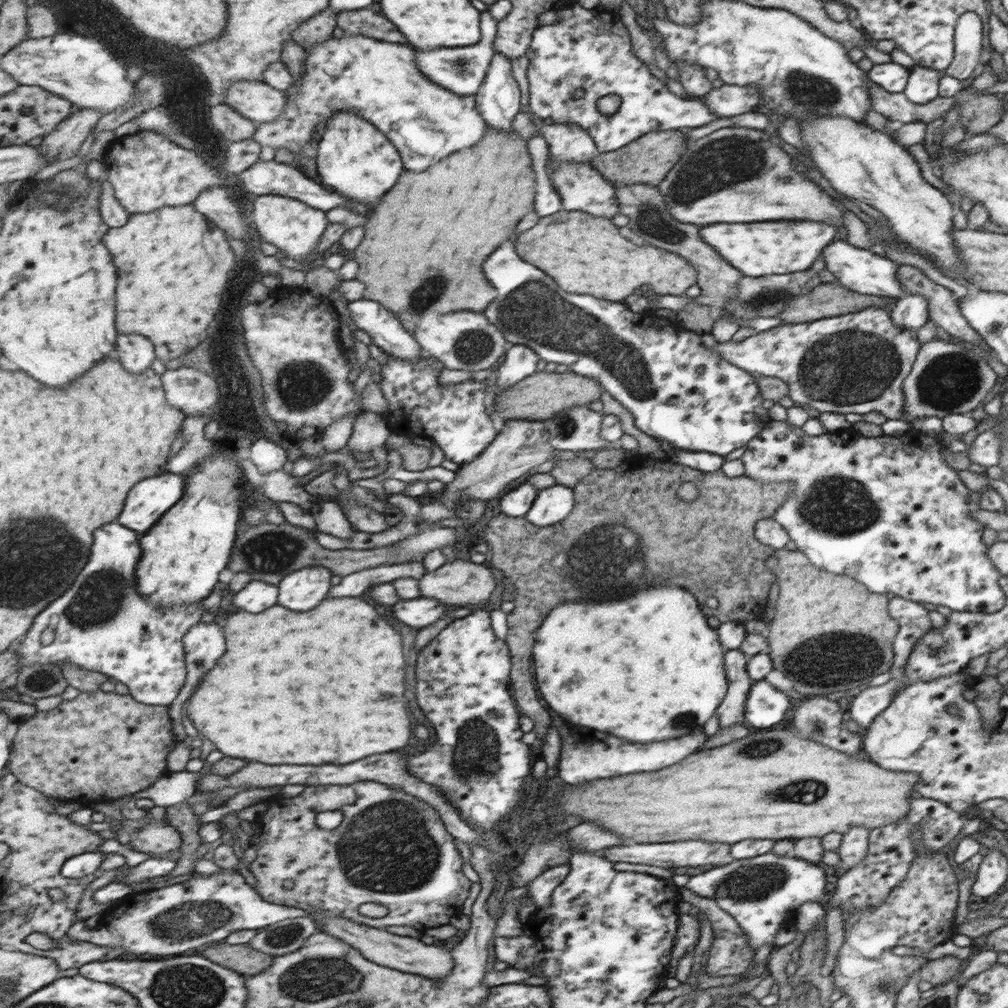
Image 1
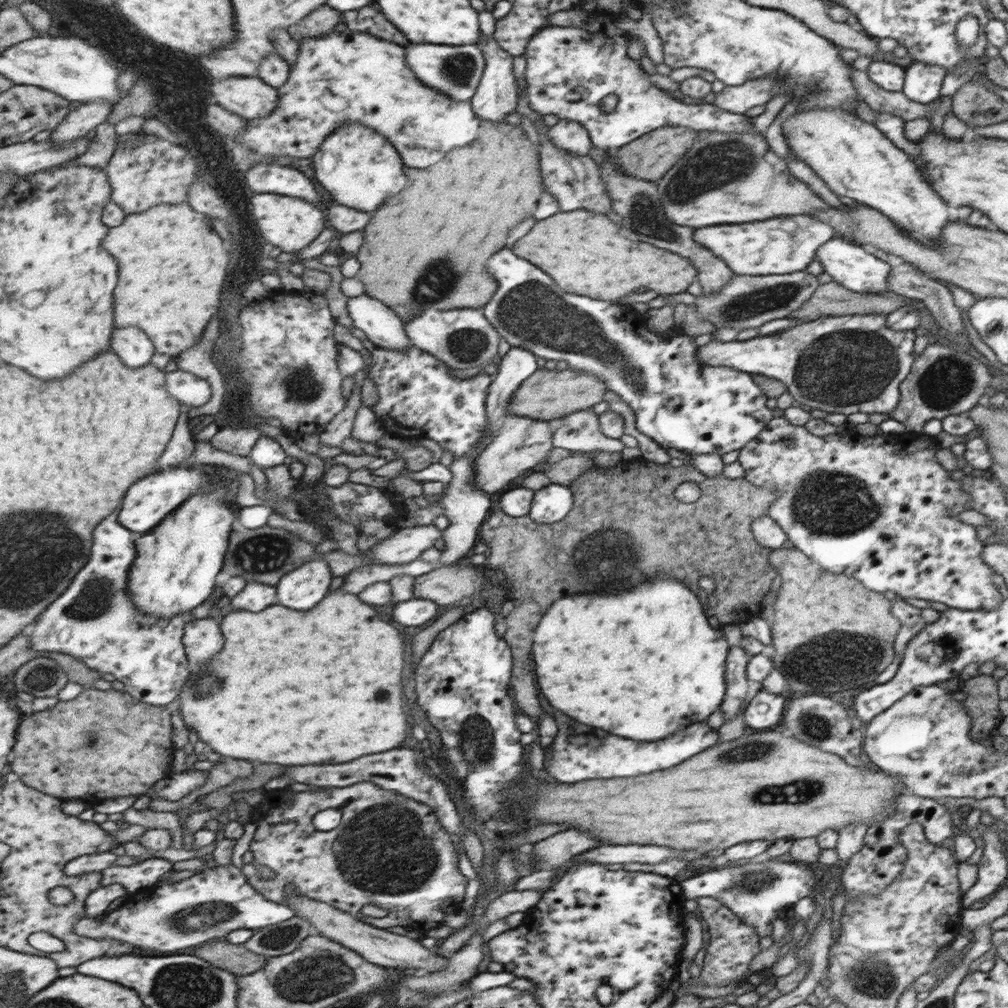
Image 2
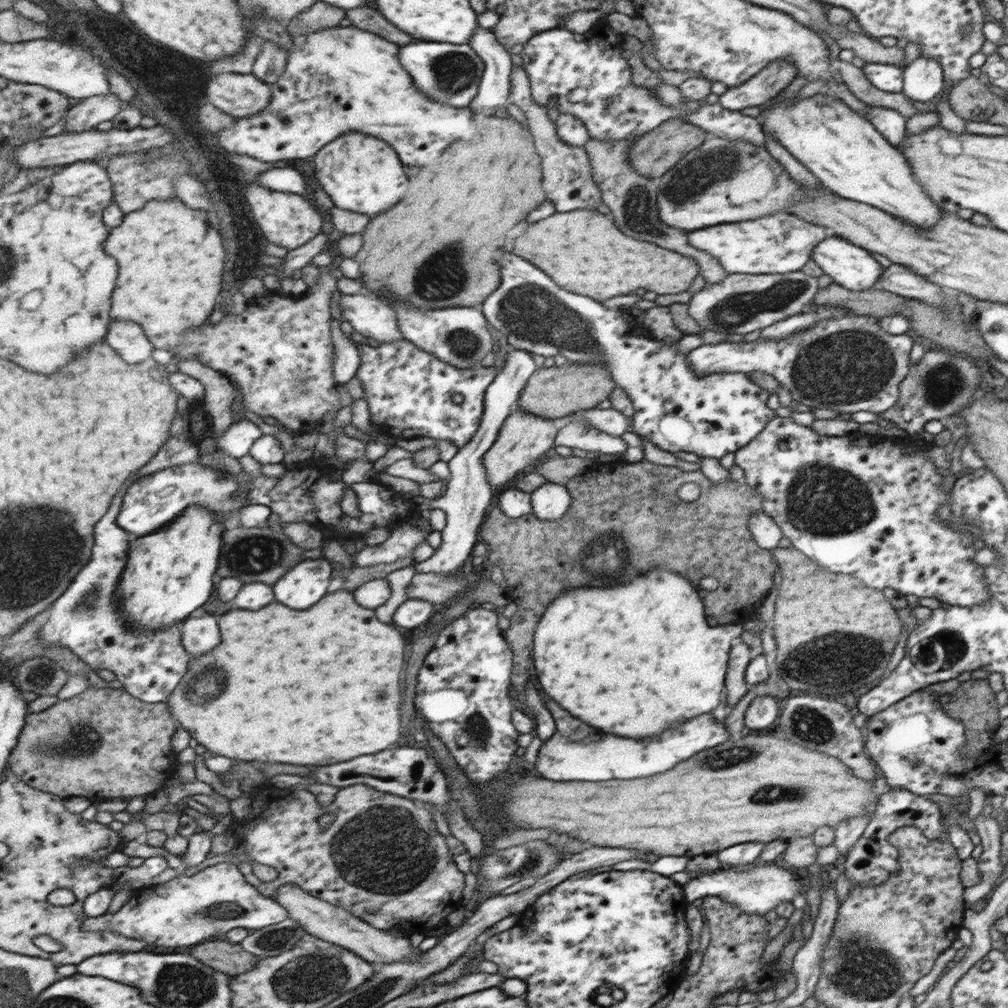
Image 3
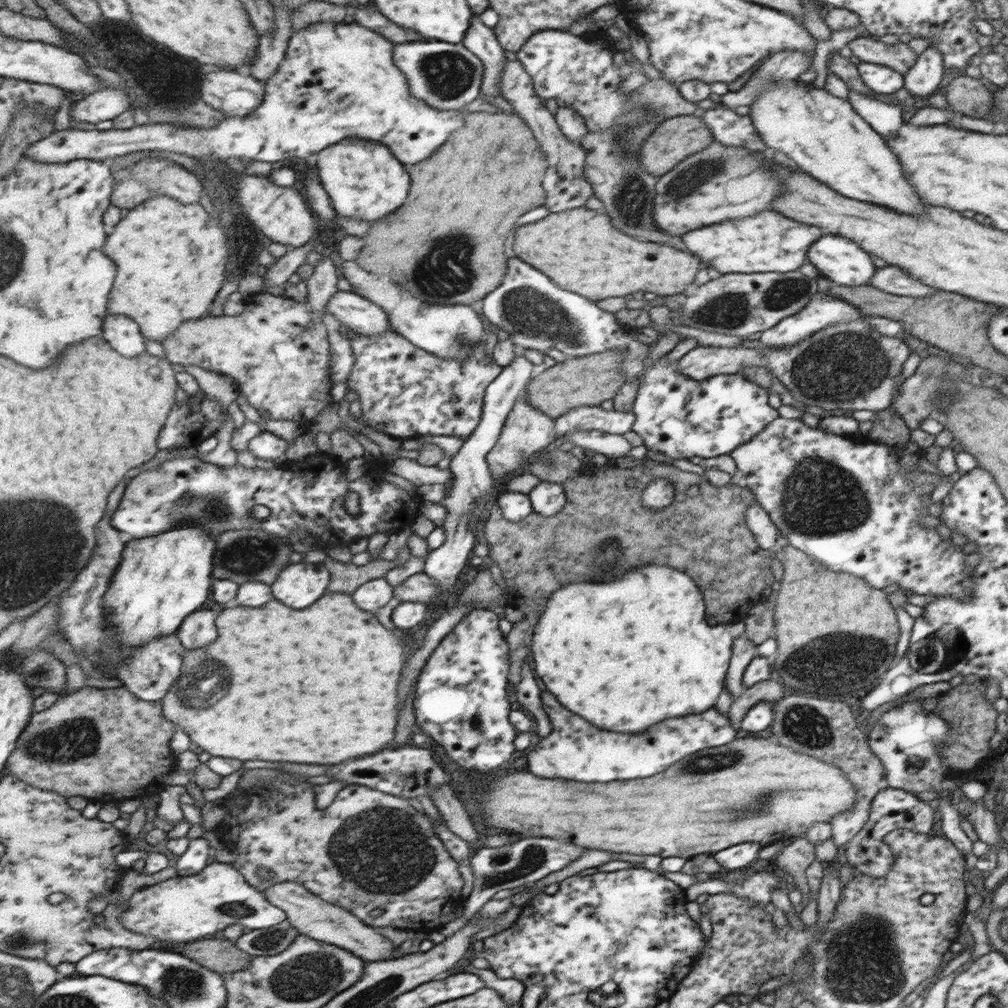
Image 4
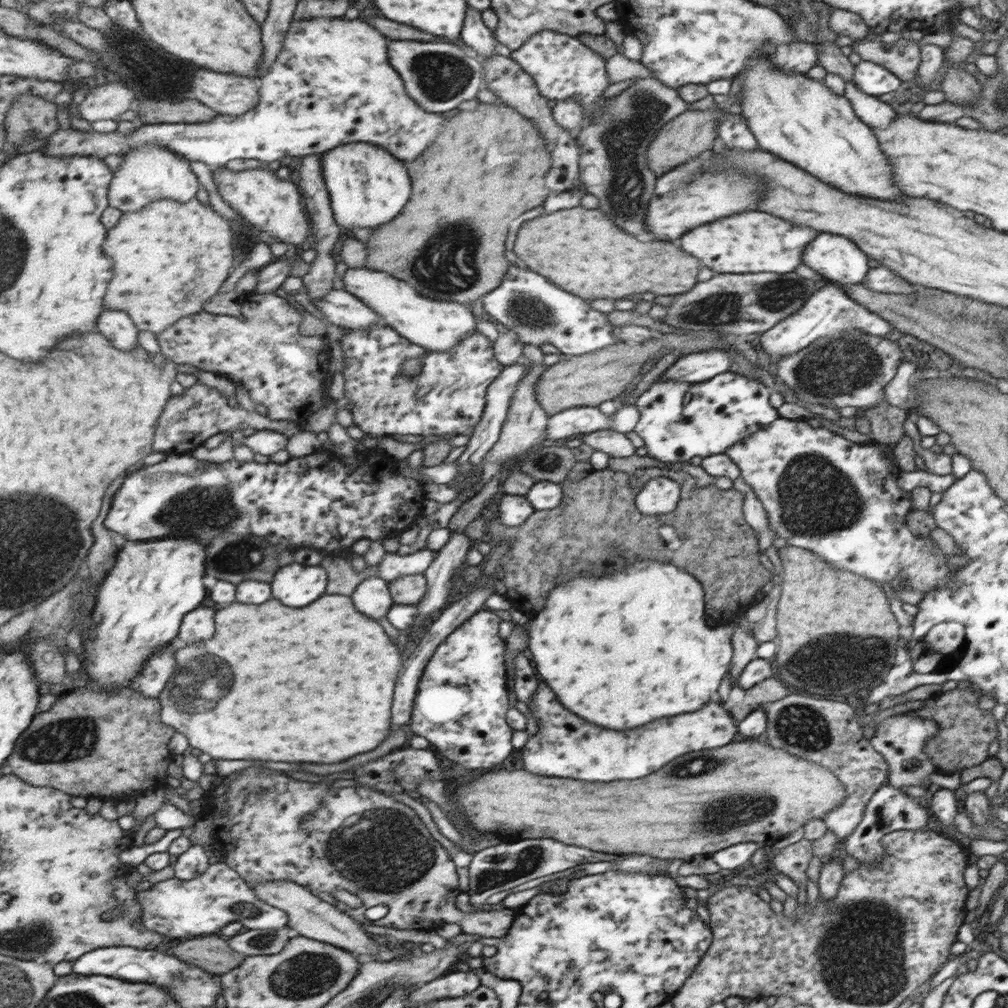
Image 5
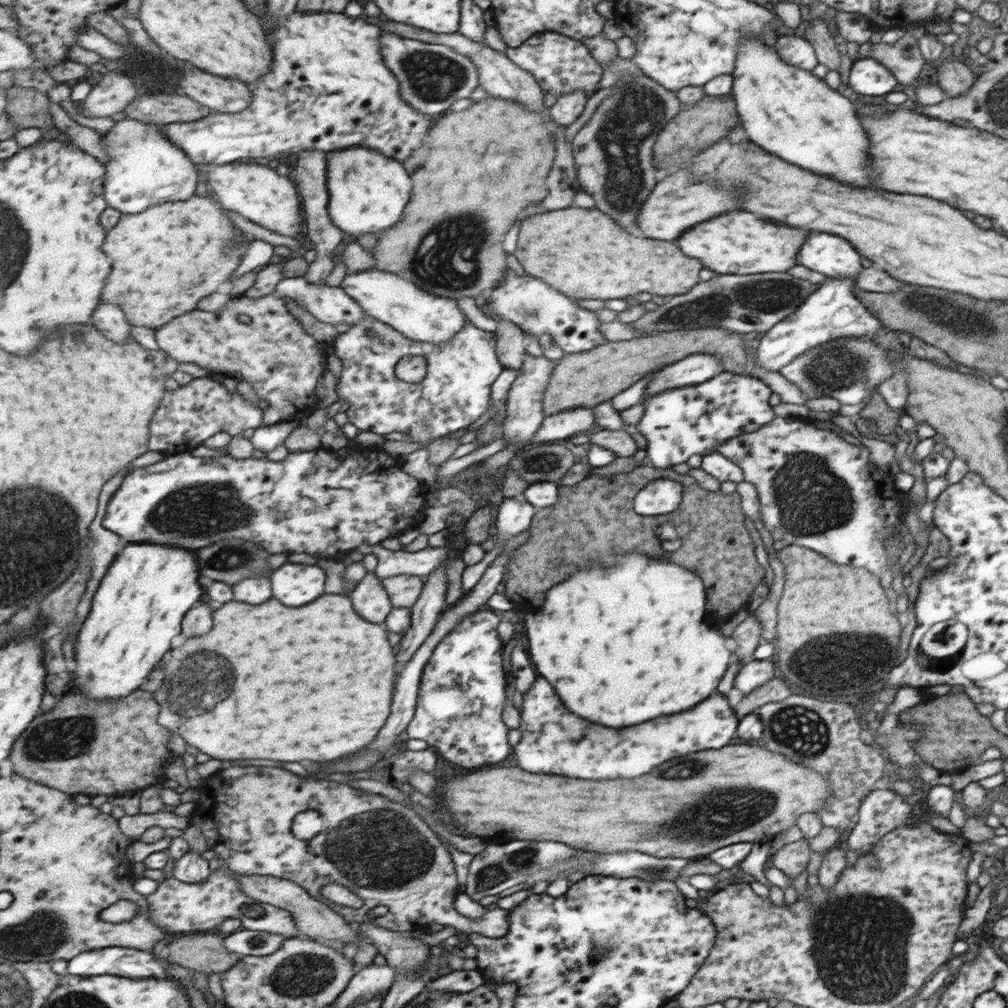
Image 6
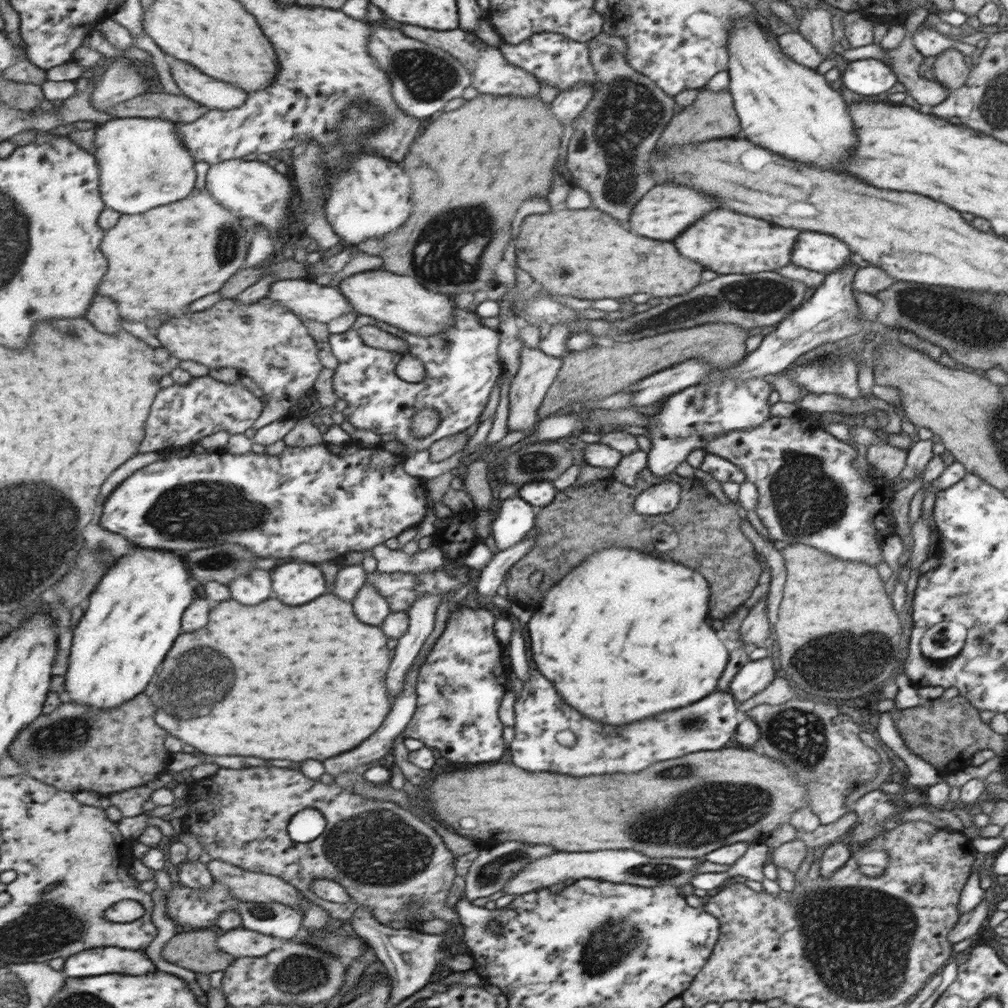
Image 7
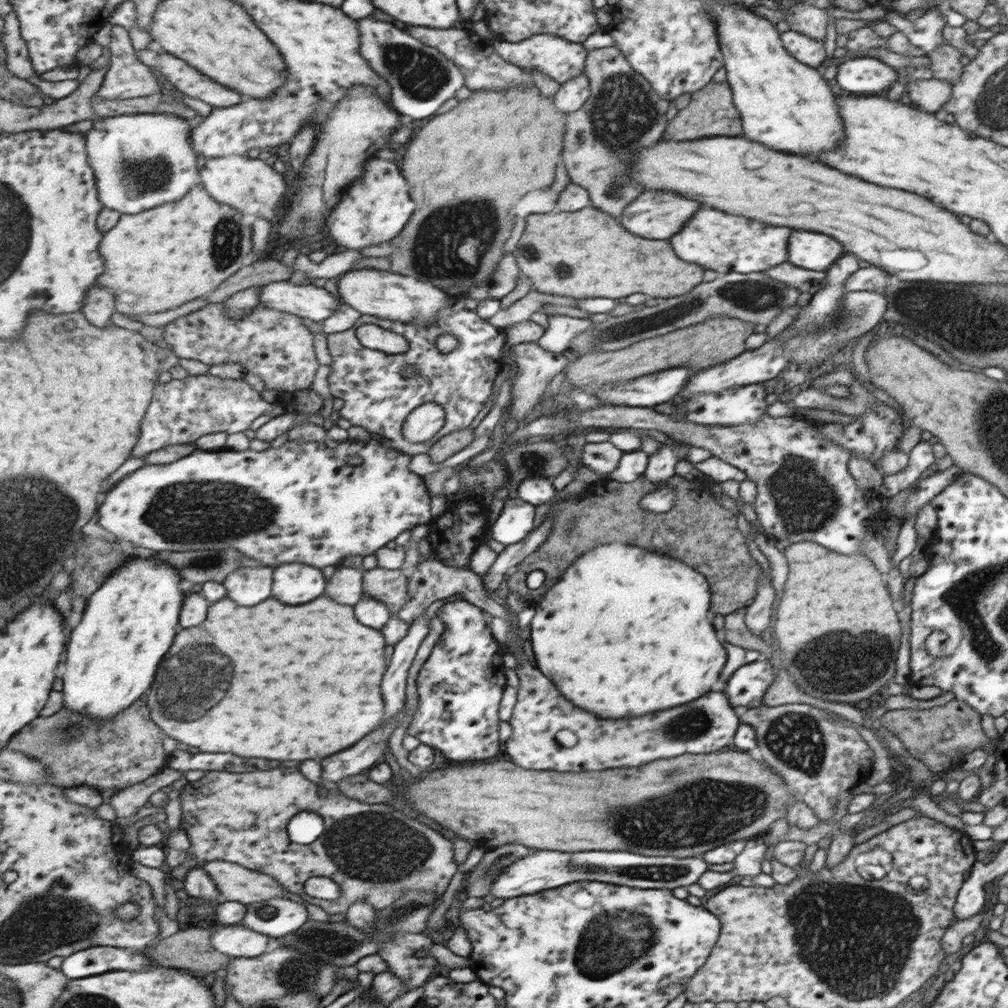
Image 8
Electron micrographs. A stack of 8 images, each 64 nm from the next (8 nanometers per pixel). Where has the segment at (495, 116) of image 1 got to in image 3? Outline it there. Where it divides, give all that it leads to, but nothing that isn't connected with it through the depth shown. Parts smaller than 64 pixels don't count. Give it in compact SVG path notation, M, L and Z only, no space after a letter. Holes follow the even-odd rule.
M481 26L469 45L479 53L486 65L479 92L469 108L474 114L488 117L505 114L508 104L511 104L511 74L514 67L511 52L499 44L492 31Z

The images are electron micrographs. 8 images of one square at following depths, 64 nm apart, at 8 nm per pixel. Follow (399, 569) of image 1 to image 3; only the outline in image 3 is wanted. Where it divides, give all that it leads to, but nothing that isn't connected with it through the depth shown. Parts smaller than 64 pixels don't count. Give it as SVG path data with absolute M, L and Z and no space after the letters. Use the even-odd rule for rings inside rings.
M513 349L506 355L506 361L500 373L495 376L494 382L486 390L486 410L483 411L483 423L476 431L474 438L456 456L447 463L451 476L446 484L446 491L436 499L415 497L411 500L413 509L423 512L437 508L446 513L446 526L441 531L442 543L434 550L434 554L422 562L414 562L415 574L420 573L456 573L466 564L467 558L472 556L474 546L478 542L478 528L481 527L486 508L492 502L492 493L487 482L486 471L482 456L496 441L502 423L510 413L518 407L520 391L526 386L526 381L535 373L534 358L527 350Z

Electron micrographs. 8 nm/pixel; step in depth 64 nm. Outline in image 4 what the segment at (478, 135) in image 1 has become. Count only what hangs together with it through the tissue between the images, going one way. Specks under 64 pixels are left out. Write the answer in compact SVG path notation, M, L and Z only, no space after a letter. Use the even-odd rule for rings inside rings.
M322 22L322 24L316 24L316 26L310 26L310 28L305 28L302 31L296 31L291 39L289 50L286 54L286 60L282 62L278 74L268 80L266 88L268 89L268 94L266 94L265 104L253 114L248 117L228 117L227 121L222 121L218 126L212 126L212 128L202 128L191 125L180 125L172 123L151 123L146 125L140 125L128 130L124 129L95 129L95 130L79 130L74 128L69 128L62 131L56 131L52 136L48 138L39 140L30 146L29 150L25 153L24 157L30 158L30 160L40 160L40 162L46 162L46 164L64 164L64 162L72 162L74 160L100 160L109 162L116 158L116 156L126 156L126 154L132 154L132 152L142 152L143 151L172 151L184 153L188 156L194 158L205 158L210 161L226 161L228 158L238 158L243 160L262 160L264 162L280 162L280 160L288 160L288 158L304 158L310 160L314 155L318 155L322 151L326 151L328 147L336 145L344 139L350 139L352 137L358 137L362 140L368 141L378 141L379 143L384 143L387 147L391 149L396 157L400 156L400 160L404 160L406 164L416 164L416 162L424 162L428 160L430 156L434 156L434 152L442 146L442 142L446 142L446 138L456 132L458 128L464 128L464 118L467 116L465 110L439 110L433 108L431 105L425 104L423 100L417 99L415 95L411 92L410 81L407 76L404 75L403 69L395 64L394 52L392 52L392 42L388 42L386 38L382 38L380 34L372 32L370 28L364 25L358 24L358 22L346 23L340 22Z

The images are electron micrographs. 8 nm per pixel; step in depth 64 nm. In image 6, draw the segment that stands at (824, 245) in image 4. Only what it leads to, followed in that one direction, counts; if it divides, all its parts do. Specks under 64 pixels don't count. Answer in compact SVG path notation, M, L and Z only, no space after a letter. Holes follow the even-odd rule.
M814 232L812 236L808 236L808 244L804 244L804 252L800 252L800 264L832 278L848 276L856 279L864 270L862 258L851 242L826 232Z

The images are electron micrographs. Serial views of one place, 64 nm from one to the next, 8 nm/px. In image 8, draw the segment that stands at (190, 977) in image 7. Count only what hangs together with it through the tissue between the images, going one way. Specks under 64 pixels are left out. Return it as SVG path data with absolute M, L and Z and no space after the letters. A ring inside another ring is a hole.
M137 860L132 861L132 872L136 872L136 876L145 882L148 882L152 888L154 888L154 898L156 898L156 906L159 908L159 912L156 912L156 920L160 924L160 936L157 941L167 938L175 934L179 927L173 922L165 911L165 895L166 895L166 873L160 868L152 868L138 862Z

